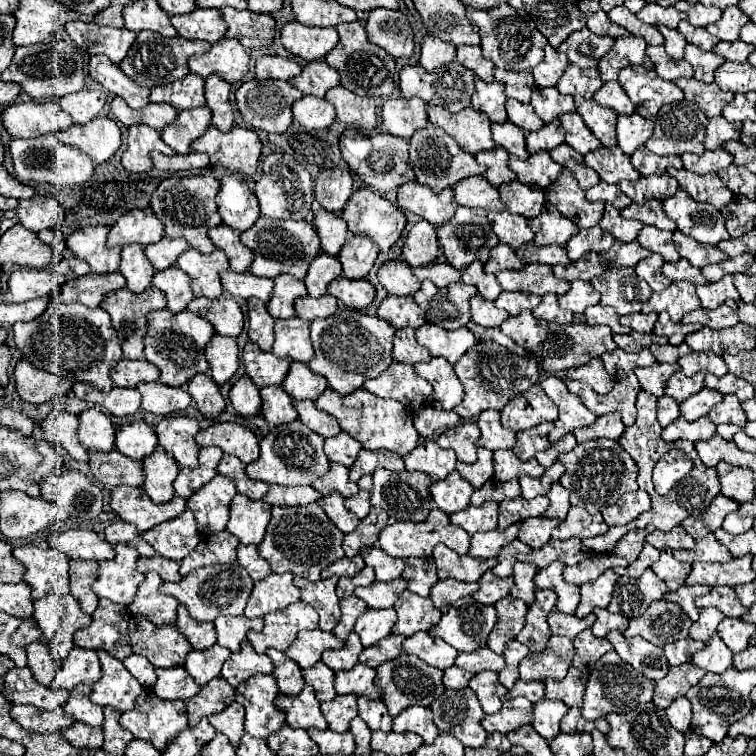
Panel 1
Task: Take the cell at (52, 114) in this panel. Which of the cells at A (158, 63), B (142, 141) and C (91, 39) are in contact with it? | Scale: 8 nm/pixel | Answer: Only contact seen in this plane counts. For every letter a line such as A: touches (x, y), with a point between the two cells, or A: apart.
A: apart
B: apart
C: apart

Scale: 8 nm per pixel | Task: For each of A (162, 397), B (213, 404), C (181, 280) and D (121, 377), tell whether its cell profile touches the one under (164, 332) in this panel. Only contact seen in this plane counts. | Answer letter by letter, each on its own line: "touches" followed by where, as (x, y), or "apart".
A: touches (170, 385)
B: touches (195, 375)
C: touches (175, 312)
D: touches (153, 364)

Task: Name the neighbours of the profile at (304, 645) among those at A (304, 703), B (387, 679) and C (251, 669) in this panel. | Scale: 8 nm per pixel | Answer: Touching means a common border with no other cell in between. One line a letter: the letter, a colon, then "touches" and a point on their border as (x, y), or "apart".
A: apart
B: apart
C: apart

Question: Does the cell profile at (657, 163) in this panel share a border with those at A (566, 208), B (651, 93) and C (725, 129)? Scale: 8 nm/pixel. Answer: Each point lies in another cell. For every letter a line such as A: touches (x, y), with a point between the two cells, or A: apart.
A: apart
B: apart
C: apart

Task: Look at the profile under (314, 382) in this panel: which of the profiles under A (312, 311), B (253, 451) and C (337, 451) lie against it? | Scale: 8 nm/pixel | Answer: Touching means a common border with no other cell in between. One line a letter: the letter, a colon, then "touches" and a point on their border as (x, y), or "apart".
A: apart
B: apart
C: apart

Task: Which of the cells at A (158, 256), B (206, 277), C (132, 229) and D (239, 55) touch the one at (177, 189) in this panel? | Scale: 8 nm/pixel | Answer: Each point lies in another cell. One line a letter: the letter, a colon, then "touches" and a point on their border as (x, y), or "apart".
A: touches (178, 238)
B: touches (201, 252)
C: touches (158, 219)
D: apart

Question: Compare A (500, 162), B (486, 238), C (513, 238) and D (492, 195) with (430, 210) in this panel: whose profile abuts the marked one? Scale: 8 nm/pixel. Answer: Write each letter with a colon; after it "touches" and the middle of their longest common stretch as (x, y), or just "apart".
A: apart
B: touches (449, 219)
C: apart
D: touches (454, 197)

